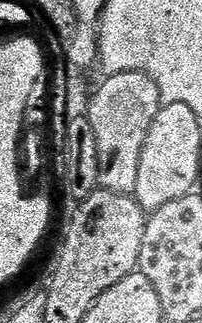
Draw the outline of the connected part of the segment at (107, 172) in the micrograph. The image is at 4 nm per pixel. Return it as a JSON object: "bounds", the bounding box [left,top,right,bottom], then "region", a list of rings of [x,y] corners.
{"bounds":[86,71,164,195],"region":[[[125,71],[106,75],[103,83],[93,88],[88,100],[86,116],[92,121],[92,133],[96,133],[96,157],[98,158],[98,187],[121,195],[133,195],[136,176],[140,173],[140,153],[144,140],[156,113],[164,106],[156,81],[143,71]]]}

